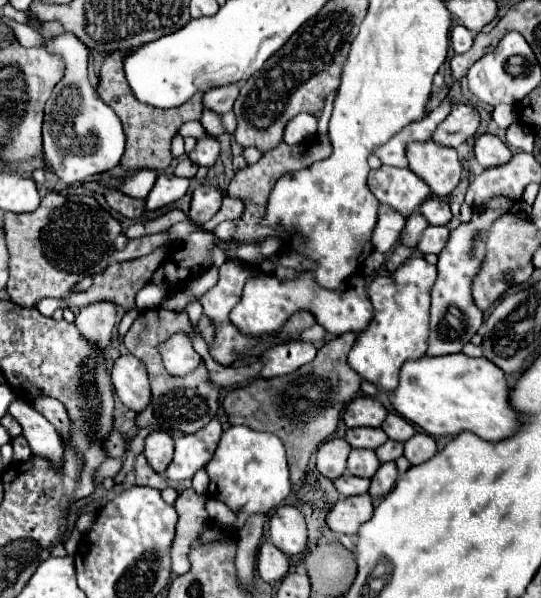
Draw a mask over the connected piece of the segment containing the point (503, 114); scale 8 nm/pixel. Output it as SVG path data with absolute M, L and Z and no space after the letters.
M496 105L494 113L492 113L492 119L498 123L498 127L506 129L516 121L516 111L514 111L512 105Z

